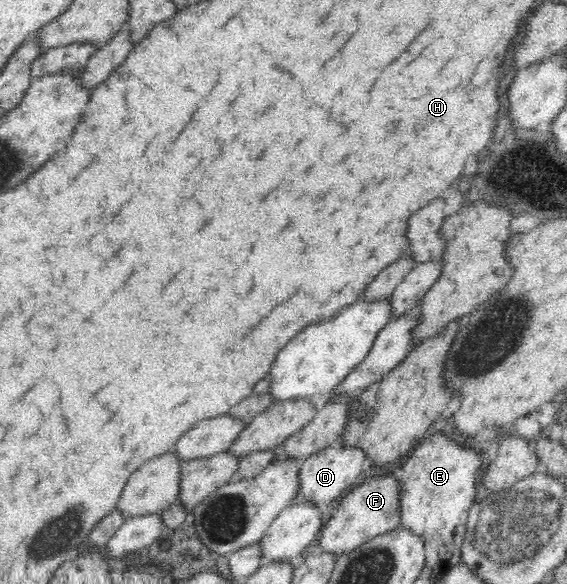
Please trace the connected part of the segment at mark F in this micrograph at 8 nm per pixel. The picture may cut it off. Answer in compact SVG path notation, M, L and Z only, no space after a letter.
M392 474L363 479L339 502L336 513L324 523L318 537L323 553L340 556L368 544L373 537L383 536L399 527L399 484Z

